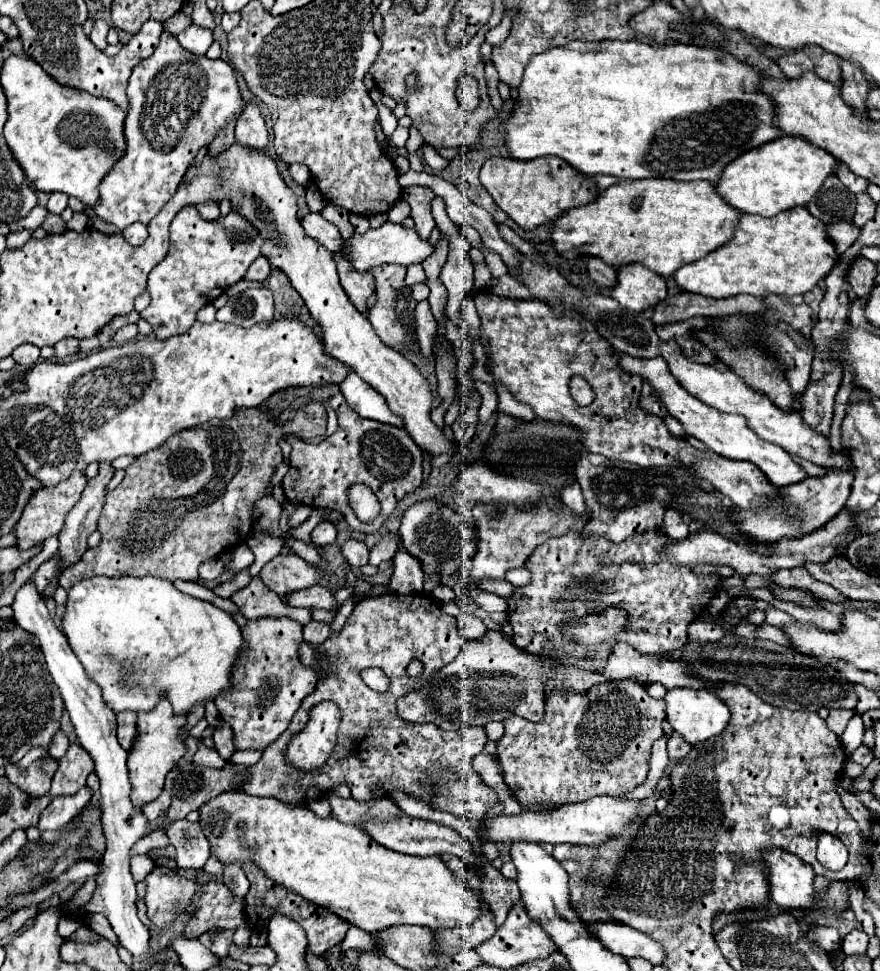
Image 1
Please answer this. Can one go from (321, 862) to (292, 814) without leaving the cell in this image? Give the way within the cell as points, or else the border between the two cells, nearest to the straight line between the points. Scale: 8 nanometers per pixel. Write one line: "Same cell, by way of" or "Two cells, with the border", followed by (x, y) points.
Same cell, by way of (289, 839)

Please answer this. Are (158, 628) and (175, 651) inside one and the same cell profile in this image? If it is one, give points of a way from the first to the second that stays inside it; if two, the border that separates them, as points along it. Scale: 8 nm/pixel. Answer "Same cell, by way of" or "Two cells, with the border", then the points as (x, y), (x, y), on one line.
Same cell, by way of (167, 640)

